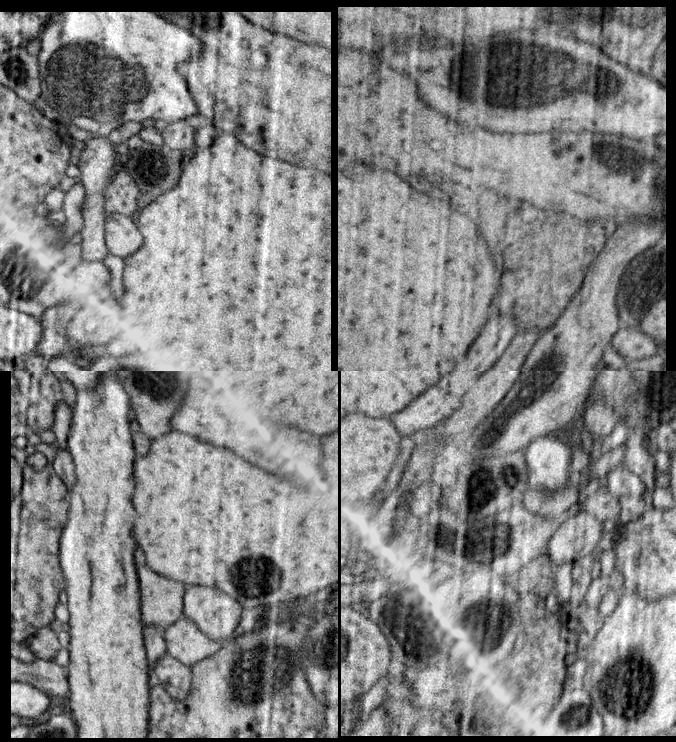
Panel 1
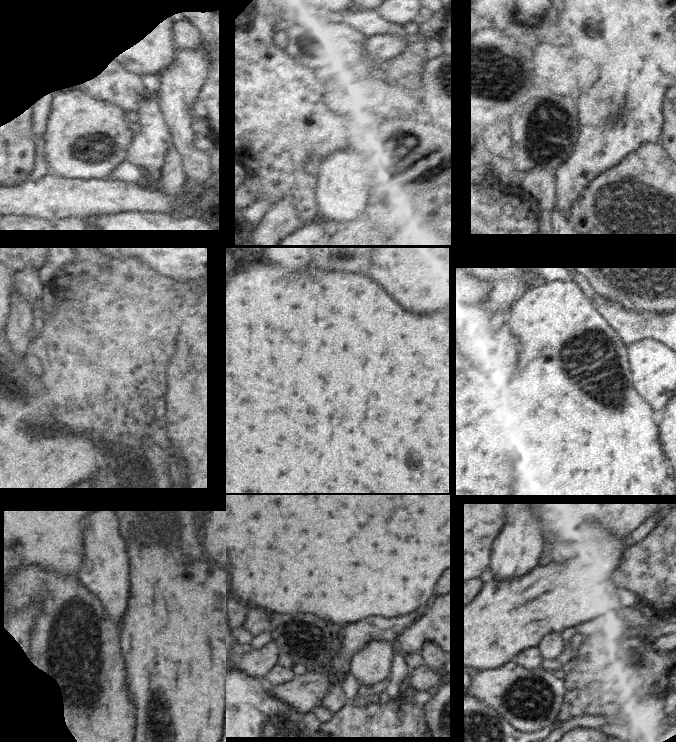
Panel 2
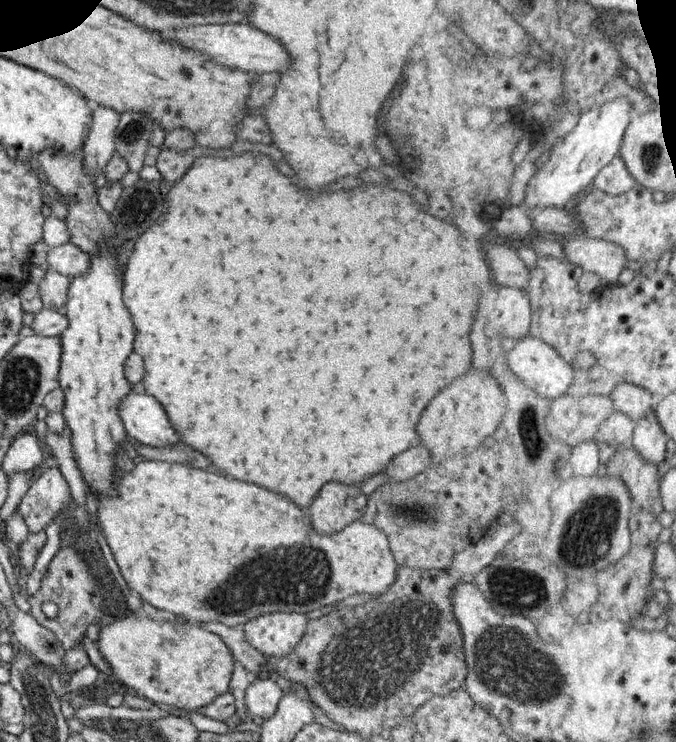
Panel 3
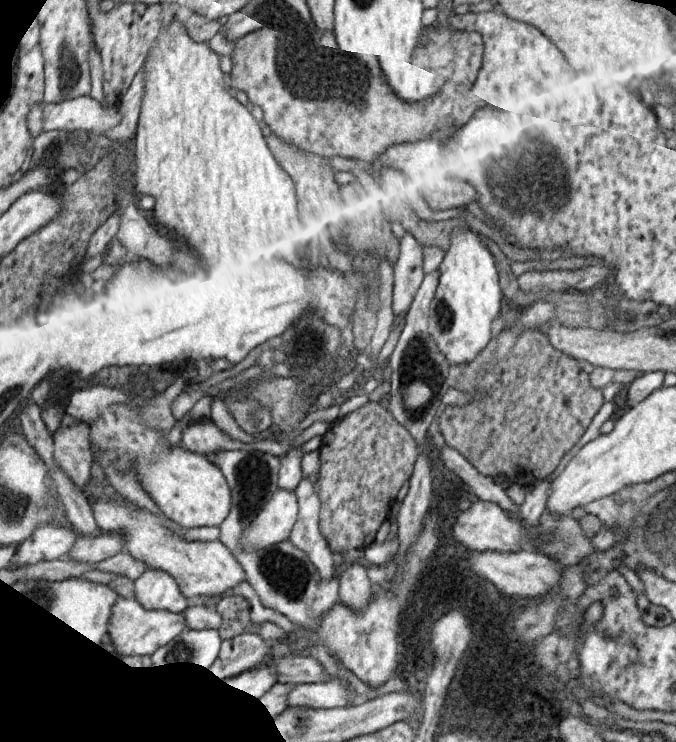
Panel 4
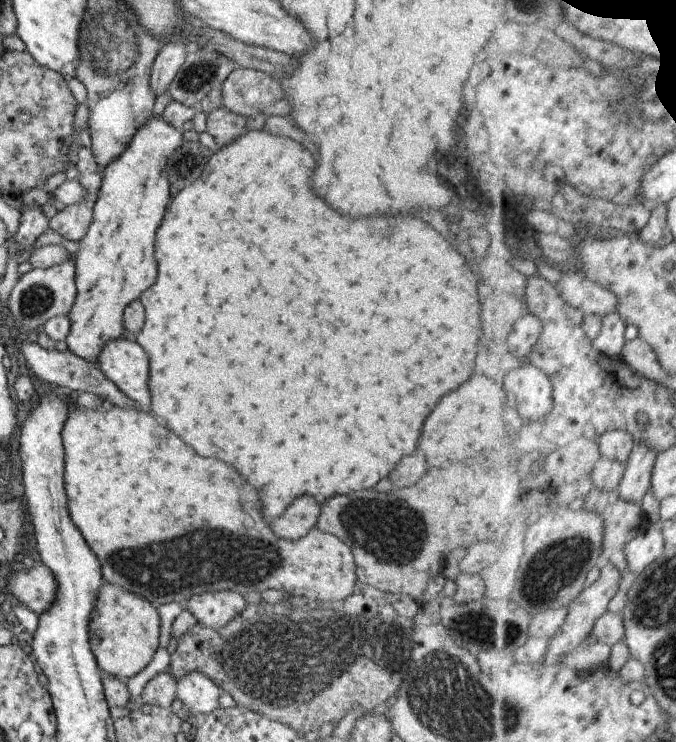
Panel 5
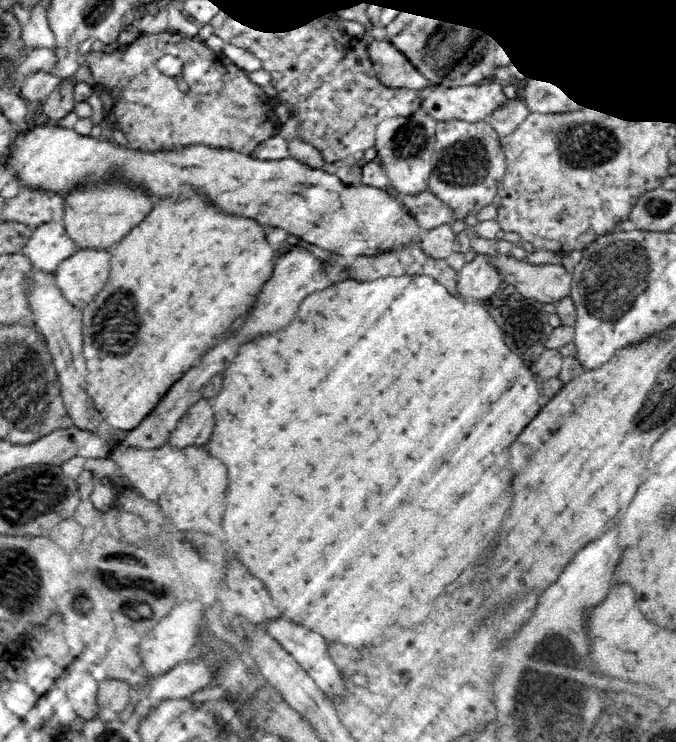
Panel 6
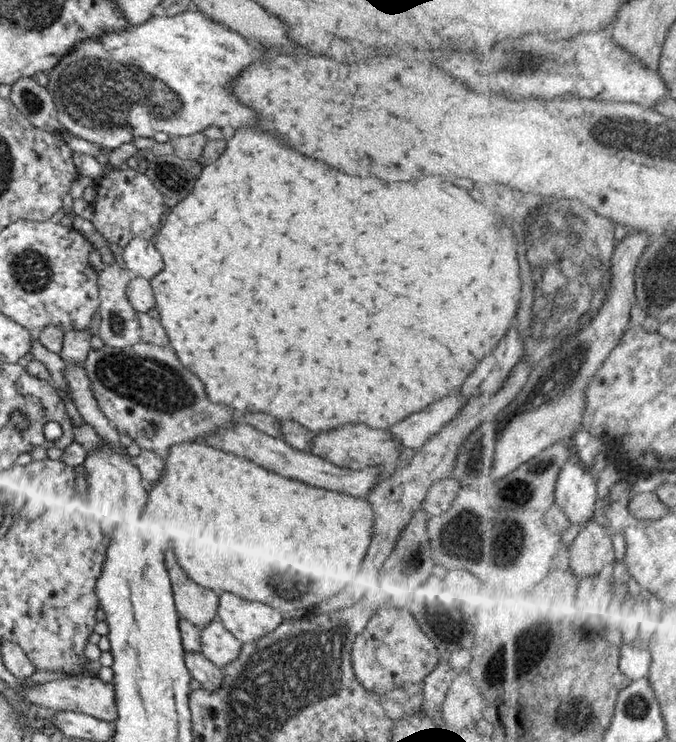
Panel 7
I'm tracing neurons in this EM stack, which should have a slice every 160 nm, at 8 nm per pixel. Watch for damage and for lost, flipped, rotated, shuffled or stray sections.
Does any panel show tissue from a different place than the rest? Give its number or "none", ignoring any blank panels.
4

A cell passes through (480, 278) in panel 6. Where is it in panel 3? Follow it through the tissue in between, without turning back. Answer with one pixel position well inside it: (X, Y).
(66, 259)

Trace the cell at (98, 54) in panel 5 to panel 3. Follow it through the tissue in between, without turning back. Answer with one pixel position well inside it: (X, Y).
(89, 227)

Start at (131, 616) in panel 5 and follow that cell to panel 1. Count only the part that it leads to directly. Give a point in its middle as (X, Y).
(161, 599)

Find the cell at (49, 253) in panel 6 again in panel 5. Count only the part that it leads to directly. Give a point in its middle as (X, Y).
(195, 692)

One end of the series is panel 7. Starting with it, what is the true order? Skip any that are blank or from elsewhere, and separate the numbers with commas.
7, 1, 6, 2, 3, 5

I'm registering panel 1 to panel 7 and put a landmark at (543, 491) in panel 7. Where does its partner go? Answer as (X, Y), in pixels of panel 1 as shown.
(519, 491)

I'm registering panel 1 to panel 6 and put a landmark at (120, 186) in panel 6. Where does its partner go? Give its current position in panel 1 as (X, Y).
(111, 587)

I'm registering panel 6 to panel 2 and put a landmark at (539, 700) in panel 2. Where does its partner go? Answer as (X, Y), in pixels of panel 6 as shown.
(404, 137)

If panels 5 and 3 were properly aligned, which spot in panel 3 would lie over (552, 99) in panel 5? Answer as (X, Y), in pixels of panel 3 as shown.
(488, 59)

